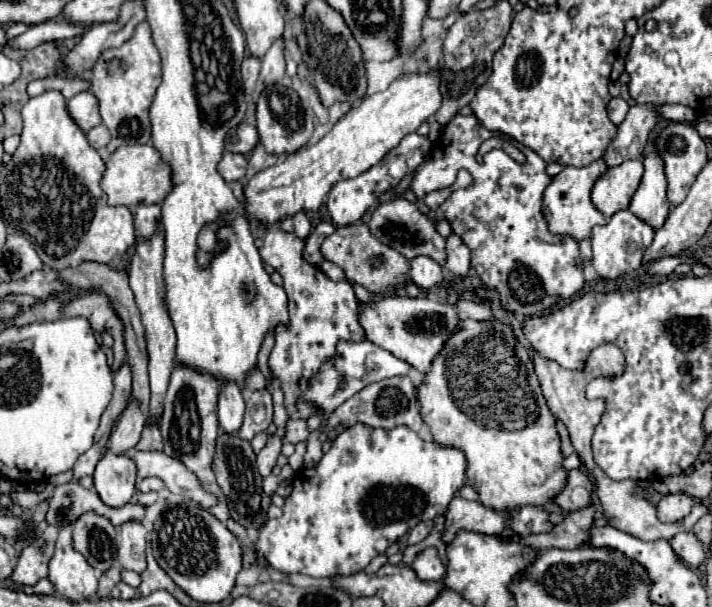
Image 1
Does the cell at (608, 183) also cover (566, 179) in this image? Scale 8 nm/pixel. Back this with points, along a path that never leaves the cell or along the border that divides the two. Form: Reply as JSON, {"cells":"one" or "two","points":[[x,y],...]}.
{"cells":"two","points":[[606,219],[593,204],[591,190],[597,178],[600,178],[601,174],[604,174],[608,168]]}

